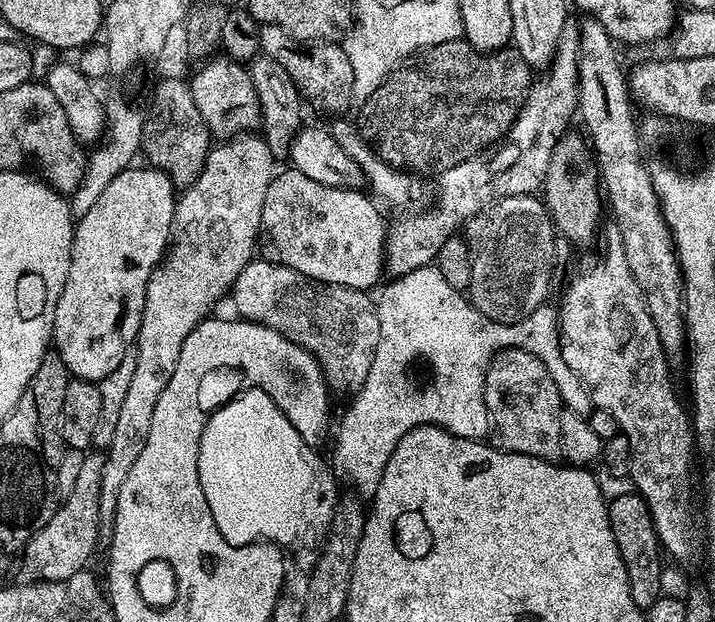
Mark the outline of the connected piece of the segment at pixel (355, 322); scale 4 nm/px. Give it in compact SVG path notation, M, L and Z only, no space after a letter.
M254 258L233 282L230 301L243 319L270 326L281 332L287 340L305 348L320 364L329 389L351 398L366 382L366 374L370 374L370 362L374 362L374 350L380 337L376 300L368 296L371 295L359 288L323 284L311 280L306 274L298 274L298 270L290 270L285 264L275 264L267 258Z

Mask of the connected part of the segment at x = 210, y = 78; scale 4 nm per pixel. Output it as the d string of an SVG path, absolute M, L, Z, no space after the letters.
M217 54L205 61L189 81L189 88L194 94L194 104L202 120L206 122L209 133L217 141L228 139L256 130L261 127L260 103L247 67L239 60Z

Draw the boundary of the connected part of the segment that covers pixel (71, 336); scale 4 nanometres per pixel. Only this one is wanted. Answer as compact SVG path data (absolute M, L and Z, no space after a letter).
M133 166L122 170L122 174L118 174L118 178L114 178L114 182L110 182L110 186L106 186L106 190L102 190L102 195L98 197L98 202L94 202L94 206L90 206L90 210L86 210L86 214L79 217L74 224L72 253L70 254L70 274L66 274L66 286L62 286L62 294L58 298L58 306L54 314L54 326L52 327L52 338L55 351L60 353L62 362L66 362L69 373L77 380L91 380L93 382L104 380L106 374L110 374L110 370L114 370L114 366L118 366L118 362L122 362L126 350L135 345L136 335L140 333L148 280L152 277L152 271L164 259L170 247L172 223L176 217L178 189L172 183L172 179L162 170L151 166L143 167Z

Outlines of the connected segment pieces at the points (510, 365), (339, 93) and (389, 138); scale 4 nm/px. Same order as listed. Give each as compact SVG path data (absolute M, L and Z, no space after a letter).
M504 348L492 359L484 383L490 440L502 452L517 452L539 460L561 459L562 401L550 370L528 348Z
M260 25L260 52L274 58L290 74L290 78L305 97L308 96L324 112L344 114L348 104L353 103L352 87L354 70L346 50L336 42L299 40L291 36L282 26Z
M463 38L438 42L429 48L420 49L419 52L415 52L412 56L405 56L397 64L396 69L385 78L382 86L378 86L378 90L374 90L374 94L370 94L370 98L363 100L359 105L360 120L358 119L358 135L376 151L377 156L380 156L390 166L411 170L416 174L419 174L419 172L439 174L450 170L454 166L458 166L462 162L479 157L485 150L491 149L497 142L503 141L508 131L512 128L512 124L516 120L516 115L520 112L520 107L523 106L524 100L528 97L528 90L532 86L533 79L534 69L515 50L479 52L478 50L474 50L474 46L470 46L468 41Z

